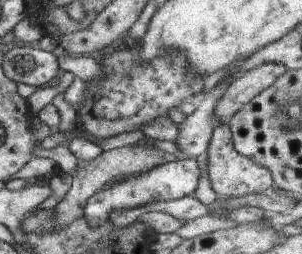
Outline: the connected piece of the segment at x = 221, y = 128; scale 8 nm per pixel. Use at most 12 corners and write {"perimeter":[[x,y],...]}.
{"perimeter":[[224,123],[206,153],[217,197],[256,197],[272,183],[268,167],[234,151]]}

